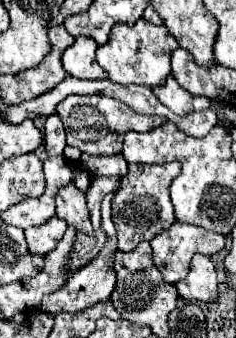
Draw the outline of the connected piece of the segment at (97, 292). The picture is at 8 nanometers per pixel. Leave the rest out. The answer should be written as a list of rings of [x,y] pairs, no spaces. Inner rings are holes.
[[[115,192],[107,194],[101,202],[101,228],[109,234],[109,242],[107,246],[83,268],[75,270],[73,276],[65,282],[63,288],[59,288],[57,292],[49,294],[47,298],[43,298],[41,302],[41,310],[49,312],[49,314],[59,314],[59,312],[79,312],[83,308],[93,306],[95,302],[105,302],[109,298],[109,294],[115,288],[115,272],[113,272],[113,256],[117,252],[117,238],[115,238],[115,226],[111,222],[111,198]]]

